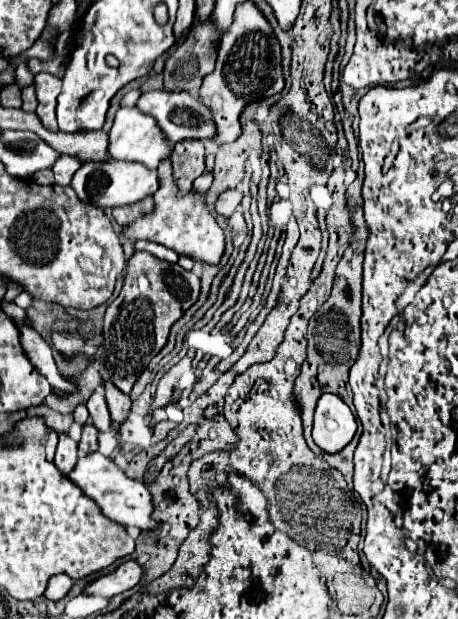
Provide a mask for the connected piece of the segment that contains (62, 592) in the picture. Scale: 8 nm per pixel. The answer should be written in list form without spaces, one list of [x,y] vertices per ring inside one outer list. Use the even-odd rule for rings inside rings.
[[[57,575],[57,577],[53,577],[51,581],[49,581],[49,587],[47,587],[44,595],[49,601],[61,601],[67,593],[69,593],[69,589],[71,589],[71,579],[67,577],[67,575]],[[57,579],[65,579],[63,583],[61,581],[57,581]]]

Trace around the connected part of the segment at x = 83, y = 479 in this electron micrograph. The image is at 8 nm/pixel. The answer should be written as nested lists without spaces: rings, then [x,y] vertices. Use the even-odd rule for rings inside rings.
[[[95,453],[95,455],[85,455],[77,461],[73,473],[69,475],[69,479],[89,497],[97,503],[97,507],[101,509],[101,513],[123,525],[123,527],[137,527],[139,531],[153,531],[157,527],[157,521],[151,517],[153,513],[153,501],[151,501],[151,493],[147,491],[147,487],[139,481],[129,479],[109,457]]]

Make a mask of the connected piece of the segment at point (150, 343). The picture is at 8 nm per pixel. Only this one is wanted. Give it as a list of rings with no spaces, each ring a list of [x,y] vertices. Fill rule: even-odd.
[[[135,251],[127,261],[127,277],[117,299],[107,305],[103,321],[103,351],[107,379],[125,395],[129,395],[137,377],[145,371],[149,361],[163,349],[171,325],[199,297],[199,277],[179,265],[165,263],[145,251]]]

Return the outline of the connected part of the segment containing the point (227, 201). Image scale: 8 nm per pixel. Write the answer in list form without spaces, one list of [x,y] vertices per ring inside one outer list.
[[[229,189],[229,191],[221,193],[217,199],[217,211],[225,217],[231,217],[233,211],[239,207],[241,199],[243,199],[243,193],[239,189]]]

